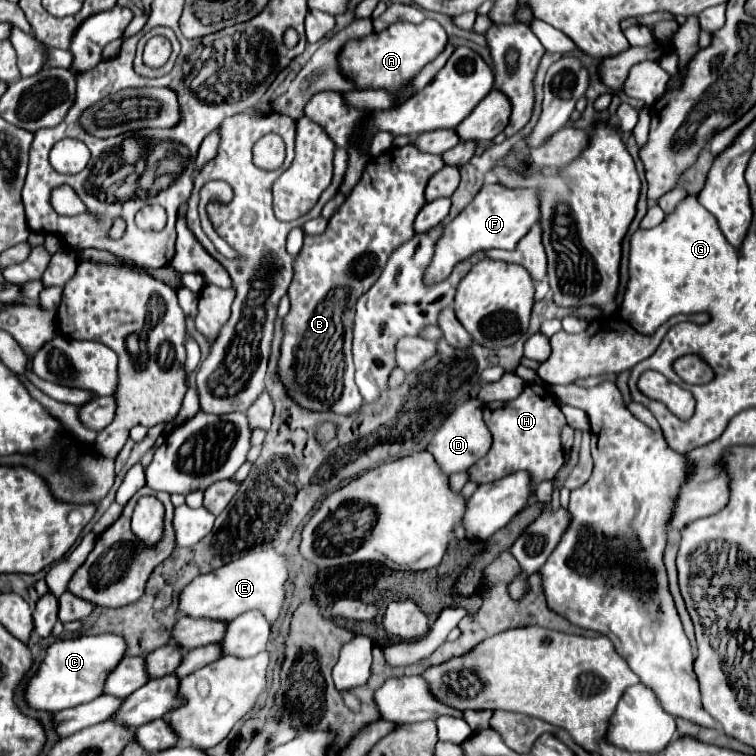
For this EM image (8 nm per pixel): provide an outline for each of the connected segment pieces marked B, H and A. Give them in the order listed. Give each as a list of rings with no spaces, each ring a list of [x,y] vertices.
[[[405,145],[405,147],[391,147],[389,151],[385,151],[383,155],[379,157],[371,157],[359,183],[353,187],[353,191],[349,193],[349,197],[345,199],[345,203],[337,209],[337,213],[329,219],[327,223],[327,229],[321,233],[321,235],[305,235],[305,245],[301,249],[301,253],[295,257],[293,261],[293,269],[295,269],[295,275],[293,275],[293,281],[291,281],[291,287],[289,287],[289,299],[291,299],[291,311],[287,313],[287,317],[283,319],[283,343],[281,343],[281,359],[279,359],[279,377],[283,379],[285,387],[287,387],[287,393],[303,407],[307,409],[313,409],[313,411],[329,411],[333,409],[335,413],[343,413],[343,415],[349,415],[349,411],[357,411],[363,403],[363,397],[353,381],[353,373],[355,373],[355,367],[353,367],[353,357],[351,357],[351,337],[353,337],[353,317],[355,317],[355,303],[357,299],[369,291],[373,287],[373,283],[379,279],[387,259],[391,257],[391,253],[403,245],[405,241],[409,241],[415,231],[413,231],[413,221],[415,221],[415,215],[421,211],[421,207],[425,205],[425,187],[427,187],[427,181],[433,173],[437,173],[441,167],[443,167],[443,159],[441,155],[427,155],[427,153],[421,153],[419,149],[415,149],[413,145]]]
[[[529,383],[517,399],[485,403],[483,421],[493,435],[493,443],[487,455],[467,469],[469,481],[481,485],[483,481],[495,481],[517,471],[527,471],[531,477],[531,487],[537,487],[541,482],[551,480],[564,463],[559,433],[565,425],[565,415],[545,385]]]
[[[425,19],[419,25],[397,21],[391,23],[381,33],[371,33],[362,39],[349,39],[339,53],[339,71],[345,79],[363,91],[363,89],[383,89],[395,95],[397,107],[403,105],[413,95],[415,75],[431,63],[447,45],[447,33],[433,19]]]

